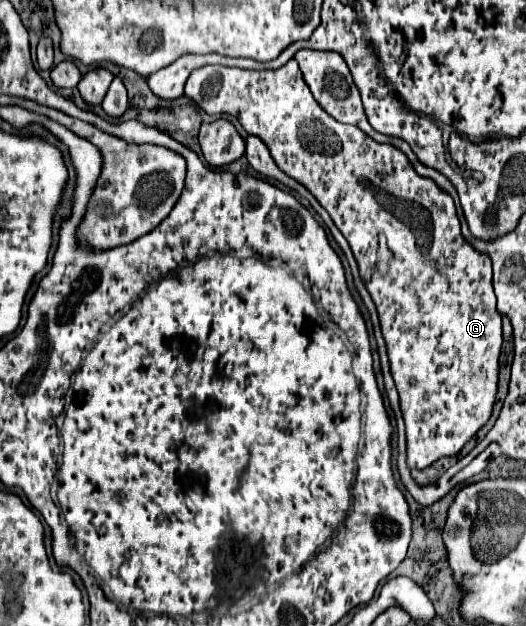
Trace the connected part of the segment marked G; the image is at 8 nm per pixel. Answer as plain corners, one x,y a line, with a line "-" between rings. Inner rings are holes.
295,59
275,71
245,71
223,65
201,67
187,79
185,95
193,99
207,115
227,113
237,117
249,135
259,137
267,145
277,167
311,191
311,195
331,215
337,229
349,241
359,265
359,275
379,313
381,333
391,363
391,375
399,391
399,403
405,421
407,467
425,469
441,457
457,455
461,447
491,417
497,397
503,335
501,315
495,307
495,293
491,285
489,257
483,255
477,261
477,255
473,257
471,253
471,263
467,267
457,267
455,261
455,273
451,273
447,247
459,247
461,237
461,225
457,223
455,207
451,207
453,197
433,179
419,177
407,155
397,147
377,143
359,127
343,125
327,115
313,99
-
465,357
469,357
471,363
477,361
477,373
429,373
433,365
439,369
445,367
445,371
455,371
459,361
-
461,389
471,389
471,401
457,401
455,393

